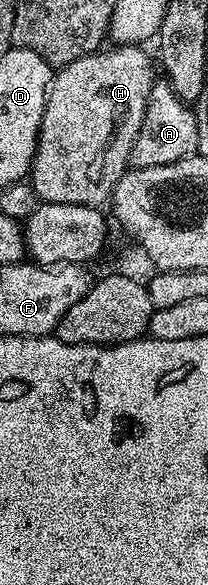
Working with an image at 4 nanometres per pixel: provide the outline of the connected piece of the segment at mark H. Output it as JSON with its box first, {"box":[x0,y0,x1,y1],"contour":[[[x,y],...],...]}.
{"box":[28,44,156,207],"contour":[[[115,44],[114,49],[109,47],[103,48],[96,53],[89,53],[80,59],[76,59],[72,63],[61,66],[53,74],[50,89],[46,92],[46,106],[44,107],[44,119],[40,123],[40,131],[38,132],[38,142],[36,143],[36,151],[34,152],[34,161],[30,165],[28,174],[28,183],[36,191],[39,202],[42,203],[76,203],[77,205],[93,205],[102,207],[113,198],[114,188],[130,165],[130,152],[136,143],[136,139],[140,135],[140,127],[144,123],[144,115],[146,114],[146,103],[150,99],[150,92],[156,80],[156,65],[150,57],[145,53],[141,44],[136,45],[120,45]]]}

